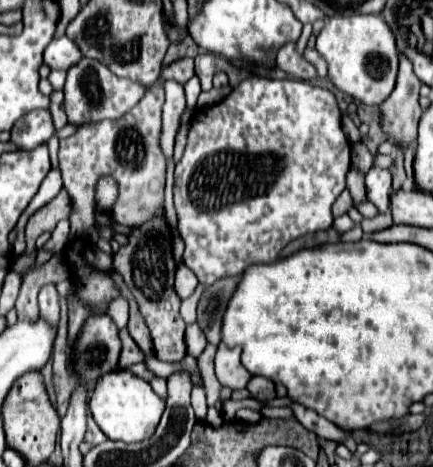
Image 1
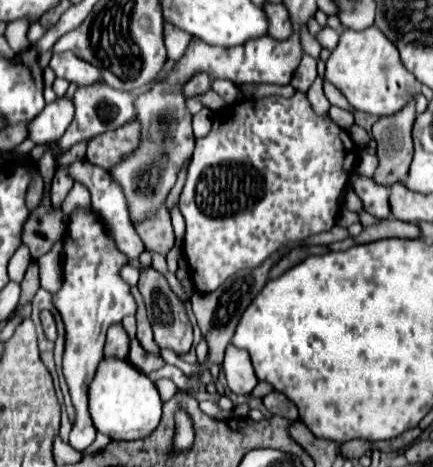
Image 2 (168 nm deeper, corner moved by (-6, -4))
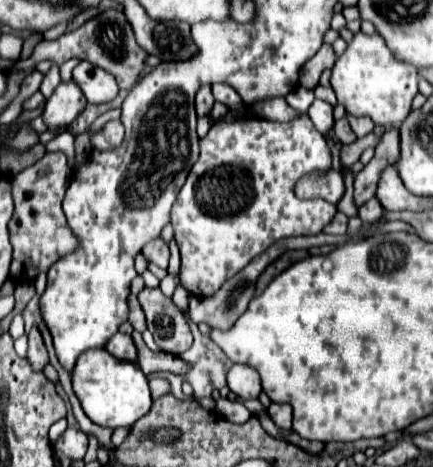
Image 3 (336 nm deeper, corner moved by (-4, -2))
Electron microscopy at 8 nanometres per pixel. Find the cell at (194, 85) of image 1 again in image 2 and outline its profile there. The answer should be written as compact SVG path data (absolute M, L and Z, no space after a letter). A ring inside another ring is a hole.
M204 107L192 117L192 127L194 127L194 137L204 137L210 131L210 109Z

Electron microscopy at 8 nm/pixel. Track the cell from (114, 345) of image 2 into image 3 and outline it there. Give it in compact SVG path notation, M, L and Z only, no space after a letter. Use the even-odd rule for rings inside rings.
M116 333L116 335L106 343L106 351L108 351L110 355L114 355L116 359L120 359L120 361L136 363L136 359L138 359L138 351L136 351L136 345L134 345L134 341L132 341L130 335Z

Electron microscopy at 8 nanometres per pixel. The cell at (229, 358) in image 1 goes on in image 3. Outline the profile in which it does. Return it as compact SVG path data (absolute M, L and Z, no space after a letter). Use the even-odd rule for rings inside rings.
M238 363L228 371L228 387L244 401L258 399L258 395L262 391L258 371L250 369L246 365L238 365Z

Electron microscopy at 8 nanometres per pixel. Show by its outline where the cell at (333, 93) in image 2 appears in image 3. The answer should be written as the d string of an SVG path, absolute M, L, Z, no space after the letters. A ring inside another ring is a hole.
M348 115L348 121L350 121L350 127L352 127L352 131L356 133L358 139L360 139L360 137L366 137L366 135L372 133L372 129L374 129L372 119L368 119L368 117L350 117L350 115Z

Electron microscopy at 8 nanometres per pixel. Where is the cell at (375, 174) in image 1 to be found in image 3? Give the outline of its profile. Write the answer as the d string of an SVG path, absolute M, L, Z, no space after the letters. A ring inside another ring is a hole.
M374 197L374 199L370 199L368 203L364 203L360 209L358 209L358 217L364 221L364 223L376 223L376 221L380 221L380 217L382 217L382 205L378 203L378 199Z

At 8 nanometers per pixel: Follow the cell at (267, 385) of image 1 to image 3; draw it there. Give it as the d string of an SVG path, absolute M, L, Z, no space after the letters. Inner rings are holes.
M272 403L268 407L268 415L272 417L272 421L276 423L276 427L290 431L292 429L292 407L290 405L278 405Z

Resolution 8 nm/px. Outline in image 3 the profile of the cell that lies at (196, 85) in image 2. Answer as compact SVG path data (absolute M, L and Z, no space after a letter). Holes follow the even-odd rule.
M202 85L200 91L198 91L198 95L196 95L196 113L198 113L200 117L210 115L212 107L214 107L212 89L210 89L210 85Z

